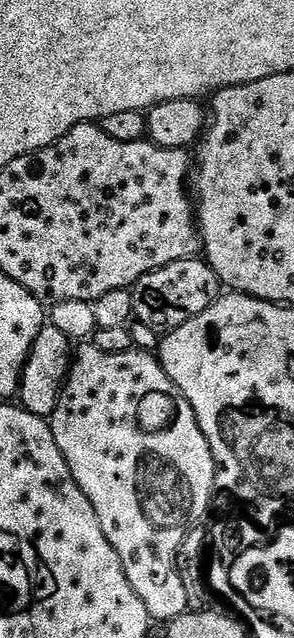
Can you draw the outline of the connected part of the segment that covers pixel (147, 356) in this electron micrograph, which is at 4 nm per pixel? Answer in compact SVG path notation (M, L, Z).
M85 342L76 349L72 357L72 367L61 389L61 396L58 398L58 405L49 420L49 429L55 434L55 442L83 494L91 502L95 514L99 518L99 526L103 526L103 534L107 534L107 542L115 546L115 554L119 554L119 562L123 562L123 570L127 574L127 582L131 582L131 590L143 598L143 606L147 606L150 617L154 621L165 620L172 622L179 617L186 615L189 607L187 592L184 589L180 574L177 573L177 552L183 546L185 536L190 529L198 522L204 521L205 511L210 511L213 503L213 483L217 473L217 464L211 454L211 446L195 418L195 410L191 410L191 402L175 386L173 379L163 370L160 359L156 355L145 350L134 350L123 354L107 354L96 348L92 342Z

